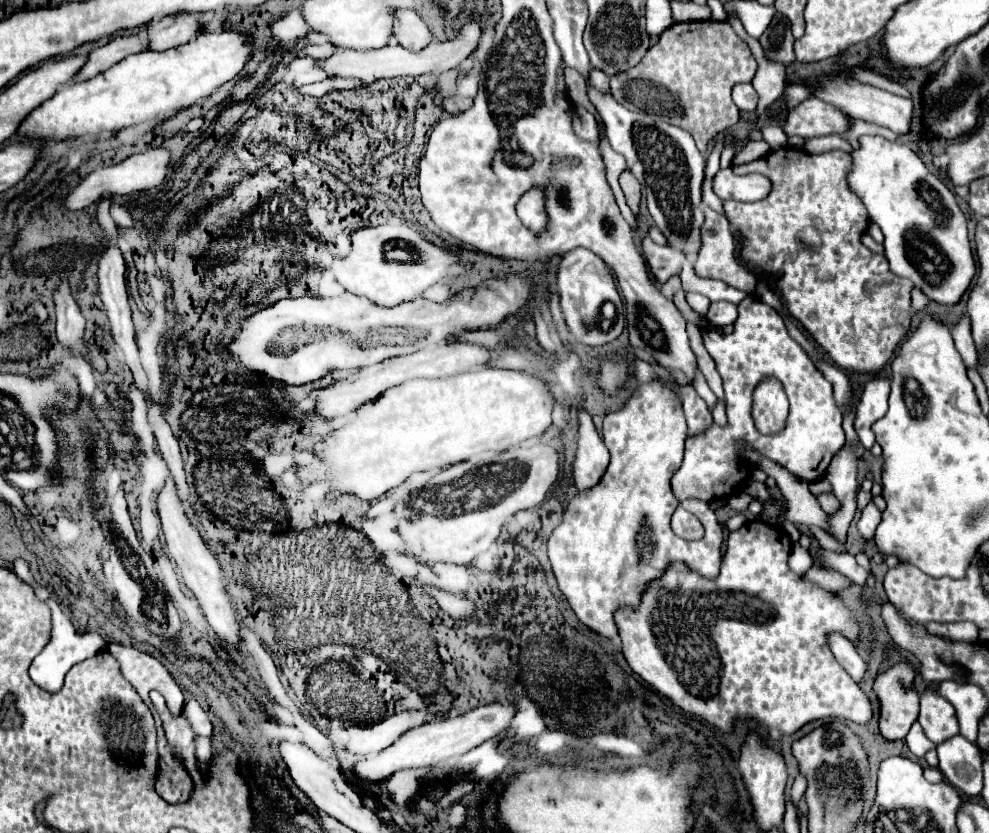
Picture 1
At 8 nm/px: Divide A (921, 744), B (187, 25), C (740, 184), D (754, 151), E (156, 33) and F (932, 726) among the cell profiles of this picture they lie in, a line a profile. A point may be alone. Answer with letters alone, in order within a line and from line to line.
A
B E
C
D
F

